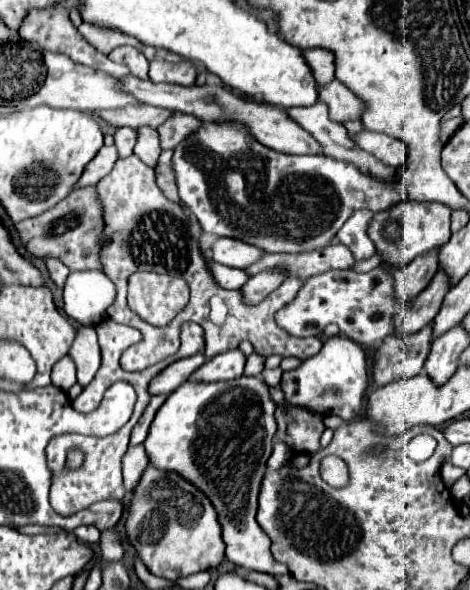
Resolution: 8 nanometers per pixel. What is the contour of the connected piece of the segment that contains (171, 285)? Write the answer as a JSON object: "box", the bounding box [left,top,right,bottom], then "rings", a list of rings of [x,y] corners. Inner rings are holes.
{"box":[128,272,188,325],"rings":[[[136,272],[128,281],[130,309],[150,325],[170,323],[188,303],[188,285],[180,277]]]}

